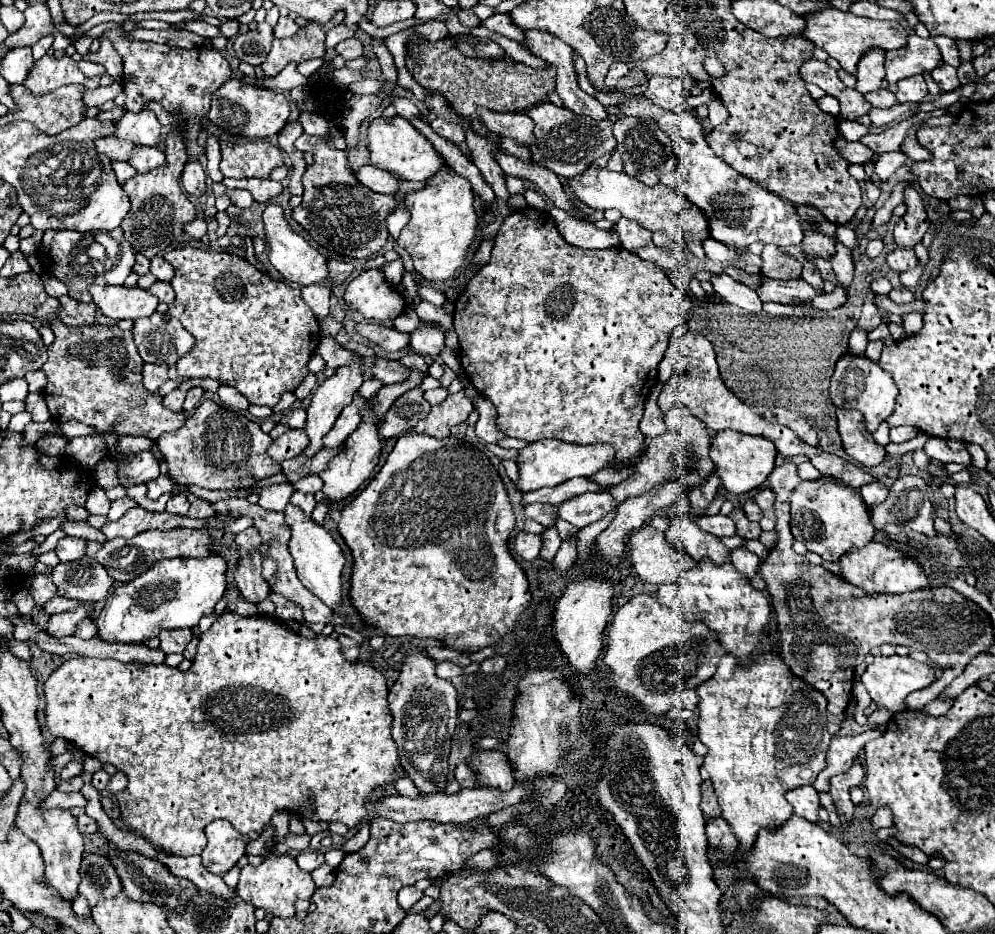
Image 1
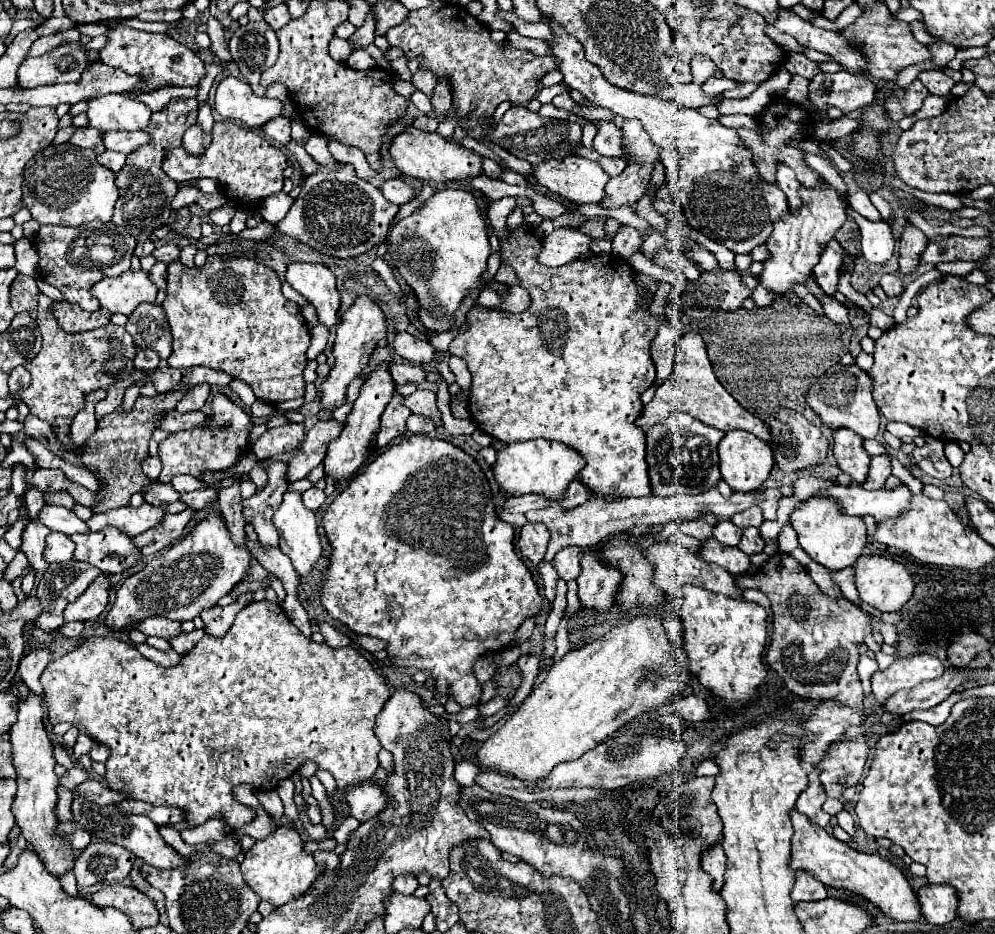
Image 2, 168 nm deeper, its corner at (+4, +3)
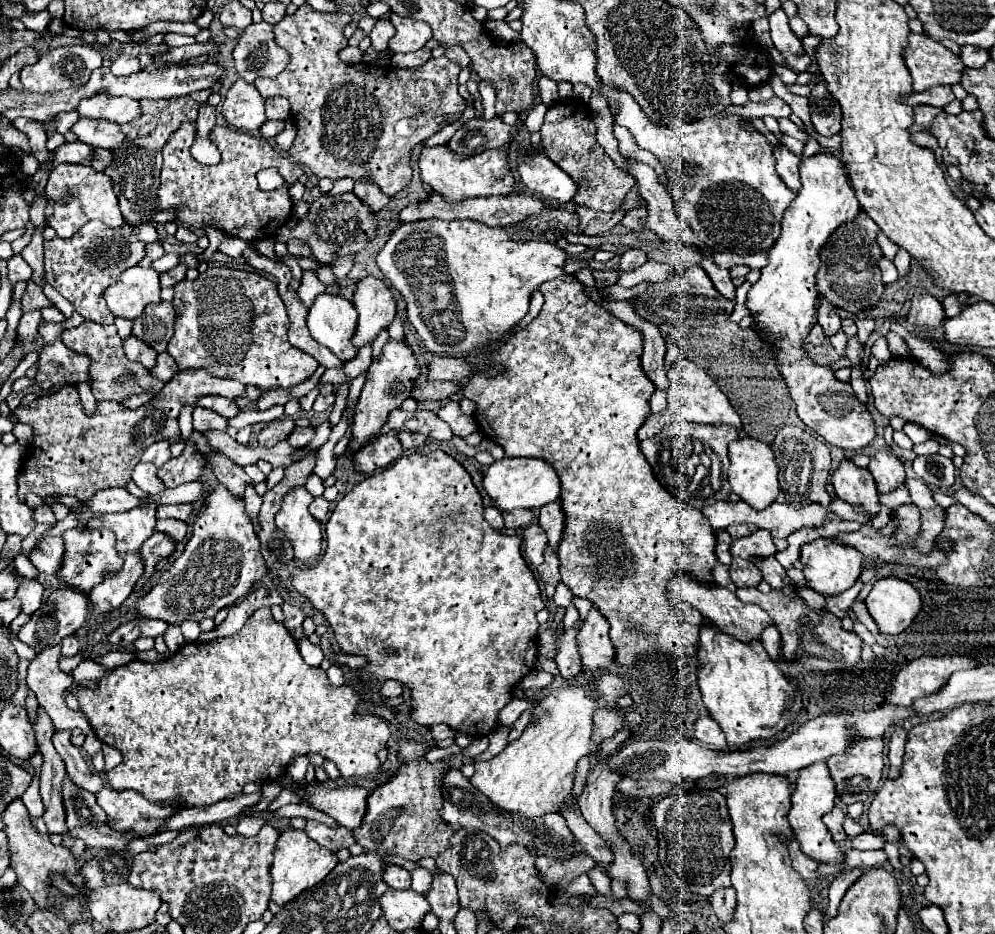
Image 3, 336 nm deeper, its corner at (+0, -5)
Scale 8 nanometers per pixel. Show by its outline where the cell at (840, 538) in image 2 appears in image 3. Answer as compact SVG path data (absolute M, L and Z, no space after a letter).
M819 538L801 548L801 564L803 564L807 588L811 588L823 596L837 596L857 582L857 578L861 574L863 556L849 546L843 546L839 542L827 540L827 538Z

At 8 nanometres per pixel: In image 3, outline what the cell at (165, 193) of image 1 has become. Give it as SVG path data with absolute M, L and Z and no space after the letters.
M191 96L169 98L169 100L145 98L141 100L141 118L135 118L133 122L121 126L121 132L125 134L125 142L121 142L117 150L111 150L113 166L109 166L105 174L109 174L113 180L113 188L119 198L123 218L129 224L151 220L151 216L157 214L155 206L157 206L157 186L161 172L161 150L169 134L175 132L183 122L195 122L197 110L199 110L199 102L195 102Z

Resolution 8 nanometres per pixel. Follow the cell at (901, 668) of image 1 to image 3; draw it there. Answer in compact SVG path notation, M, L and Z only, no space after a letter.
M921 656L909 662L895 678L891 702L911 708L913 700L937 694L949 676L961 668L975 668L977 660L969 656Z

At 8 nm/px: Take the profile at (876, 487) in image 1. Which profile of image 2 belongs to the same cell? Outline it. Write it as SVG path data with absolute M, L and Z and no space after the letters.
M881 454L881 456L871 456L871 466L869 466L869 476L867 480L861 484L865 490L879 490L885 486L887 476L891 474L891 464L889 464L889 456Z

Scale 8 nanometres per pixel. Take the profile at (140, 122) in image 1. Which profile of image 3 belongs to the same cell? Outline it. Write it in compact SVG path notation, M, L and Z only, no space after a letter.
M105 90L101 94L95 94L93 98L85 98L85 102L81 102L77 112L79 116L105 118L117 124L125 124L141 116L141 108L137 100L125 96L111 96L105 94Z

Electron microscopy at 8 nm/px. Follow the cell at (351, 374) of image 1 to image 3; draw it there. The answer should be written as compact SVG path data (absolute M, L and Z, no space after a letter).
M367 276L357 282L353 292L353 306L359 312L357 332L353 336L353 344L357 348L373 342L379 330L387 328L395 316L395 298L389 286L375 276Z

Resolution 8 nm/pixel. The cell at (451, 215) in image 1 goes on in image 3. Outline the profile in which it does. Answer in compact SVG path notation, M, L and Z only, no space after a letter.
M419 220L401 224L377 254L379 270L391 280L393 288L403 294L409 322L419 332L427 350L449 358L485 352L489 346L503 342L515 324L529 312L531 294L537 292L543 282L563 274L565 260L567 254L557 244L511 240L503 228L491 228L475 220Z

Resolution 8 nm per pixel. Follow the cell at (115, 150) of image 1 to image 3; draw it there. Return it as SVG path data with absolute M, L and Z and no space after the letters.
M65 142L63 146L59 146L53 154L53 168L59 164L83 164L89 166L93 160L93 146L83 144L83 142Z

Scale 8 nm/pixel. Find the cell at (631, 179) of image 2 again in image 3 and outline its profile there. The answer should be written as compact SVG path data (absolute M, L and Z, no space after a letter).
M577 206L575 208L581 216L581 224L579 224L579 230L587 236L601 236L605 232L609 232L613 226L617 226L621 222L621 218L625 216L621 210L617 212L611 212L611 214L603 214L603 212L595 212L595 210L589 210L589 208L581 208Z

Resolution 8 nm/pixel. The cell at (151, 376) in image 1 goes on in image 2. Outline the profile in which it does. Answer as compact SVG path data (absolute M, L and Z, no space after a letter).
M137 350L137 358L135 358L135 368L137 370L141 370L141 372L145 372L145 374L151 374L153 370L157 370L159 368L159 362L161 362L161 358L157 356L157 352L153 352L153 350Z

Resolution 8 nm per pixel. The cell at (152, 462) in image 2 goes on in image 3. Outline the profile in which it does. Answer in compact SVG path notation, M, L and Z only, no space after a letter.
M155 442L155 444L151 444L151 446L143 452L143 456L141 456L141 460L153 462L155 466L163 466L169 458L171 458L169 442Z

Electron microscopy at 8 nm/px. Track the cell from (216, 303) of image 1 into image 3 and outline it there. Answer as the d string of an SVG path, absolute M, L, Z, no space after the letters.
M209 268L199 274L197 280L183 280L175 286L175 334L167 346L167 352L175 358L179 370L203 368L217 378L231 378L243 384L253 384L267 390L293 388L305 382L315 370L317 360L299 348L293 348L287 340L289 316L285 304L277 292L277 284L257 272L243 272L231 268Z

